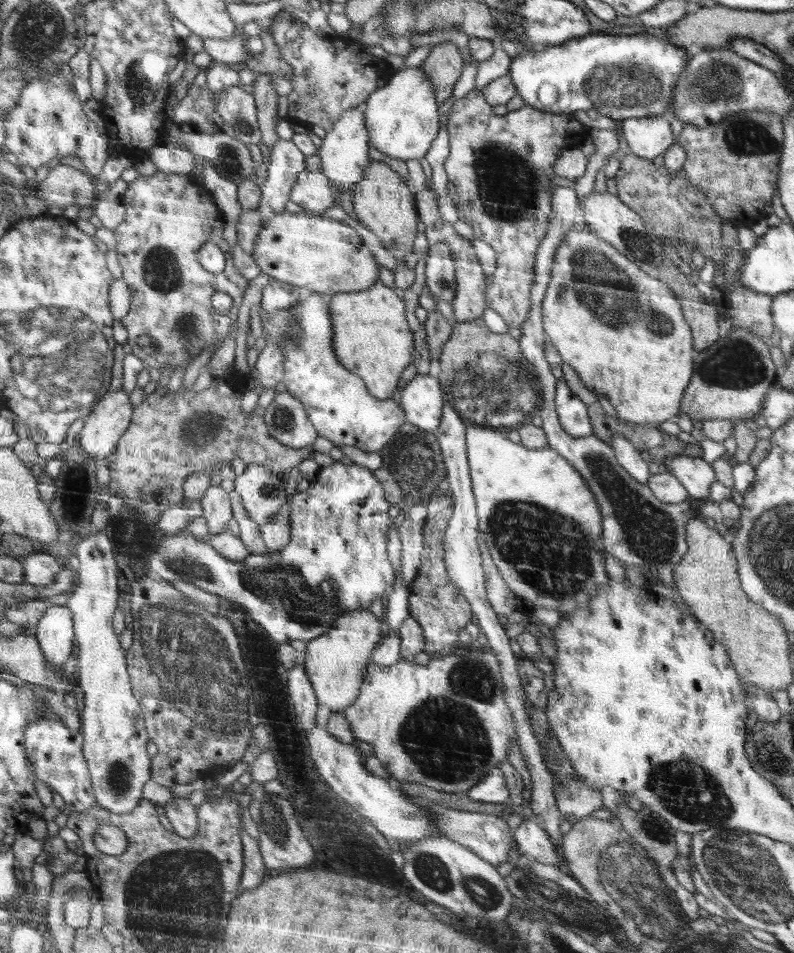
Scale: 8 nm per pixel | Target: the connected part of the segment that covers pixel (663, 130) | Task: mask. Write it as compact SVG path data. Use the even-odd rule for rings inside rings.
M669 117L625 119L621 124L628 147L639 158L652 161L676 144Z

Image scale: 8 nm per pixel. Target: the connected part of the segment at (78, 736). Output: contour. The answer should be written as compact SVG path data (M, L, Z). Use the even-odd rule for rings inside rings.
M44 718L30 723L25 733L34 774L63 797L72 814L85 813L98 803L93 775L85 755L85 734L82 730L72 730L62 721Z

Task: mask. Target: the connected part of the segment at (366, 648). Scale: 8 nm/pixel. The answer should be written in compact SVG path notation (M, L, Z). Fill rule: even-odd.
M370 608L350 610L337 621L329 633L317 639L307 641L307 649L303 655L306 674L313 684L317 696L317 704L328 706L331 711L342 711L353 705L361 692L364 672L368 672L368 662L372 650L380 642L380 624L372 616Z

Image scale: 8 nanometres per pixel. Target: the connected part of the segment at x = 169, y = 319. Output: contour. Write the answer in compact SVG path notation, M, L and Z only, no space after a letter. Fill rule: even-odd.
M158 171L154 175L141 176L136 182L129 183L130 190L126 195L126 221L114 231L117 239L117 254L123 267L123 279L130 285L134 298L132 310L122 320L129 331L129 344L133 354L142 358L149 368L164 372L168 366L180 370L184 364L192 364L206 348L222 348L230 338L234 324L238 322L238 308L248 286L248 280L238 272L234 262L232 243L225 237L227 223L221 214L220 207L214 202L214 194L208 190L202 180L192 178L192 175L174 174ZM208 242L214 242L228 256L227 268L222 272L210 272L204 268L200 258L200 249ZM216 292L225 292L232 296L234 302L229 313L221 314L214 308L212 298ZM148 334L158 342L158 351L148 355L139 346L138 340Z

